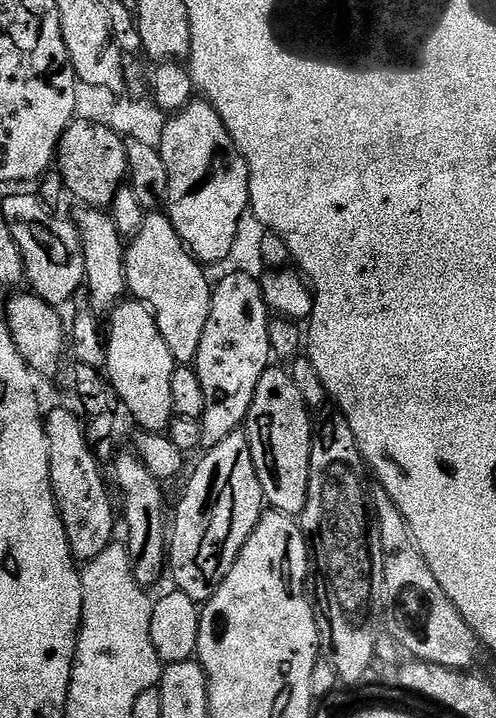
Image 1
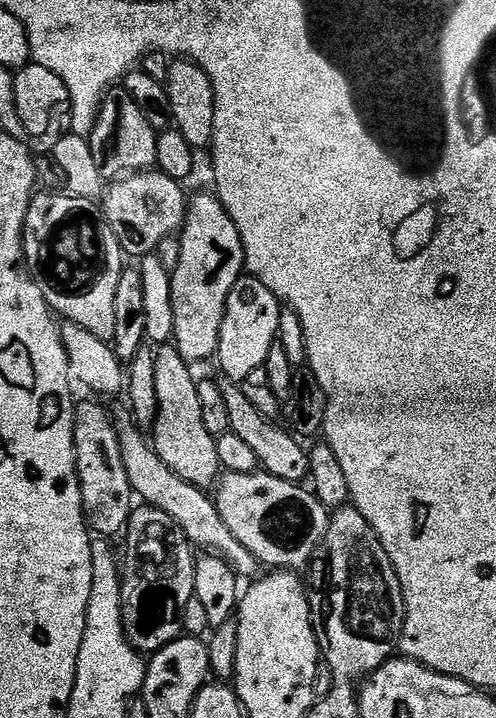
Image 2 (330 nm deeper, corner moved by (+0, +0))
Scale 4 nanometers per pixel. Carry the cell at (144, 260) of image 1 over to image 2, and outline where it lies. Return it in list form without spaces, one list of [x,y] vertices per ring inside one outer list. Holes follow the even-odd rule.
[[[221,379],[219,381],[222,390],[222,398],[226,401],[226,410],[230,413],[230,426],[232,432],[238,434],[253,448],[254,454],[258,454],[260,468],[265,472],[274,474],[274,478],[291,480],[293,482],[304,482],[309,479],[309,449],[300,445],[303,444],[287,427],[279,428],[275,419],[264,416],[246,398],[243,387],[235,380]]]

